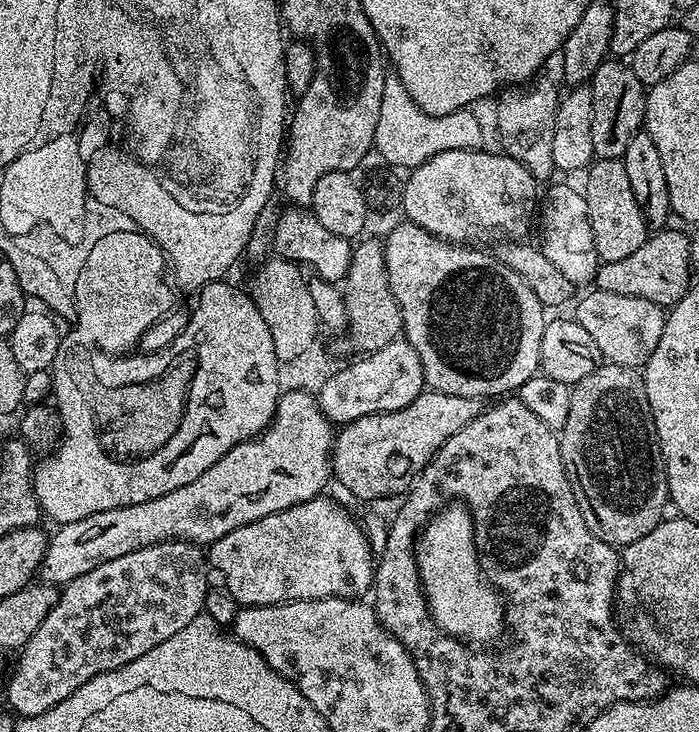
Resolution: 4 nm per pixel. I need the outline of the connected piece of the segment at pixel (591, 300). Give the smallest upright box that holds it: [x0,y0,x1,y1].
[574,291,665,369]

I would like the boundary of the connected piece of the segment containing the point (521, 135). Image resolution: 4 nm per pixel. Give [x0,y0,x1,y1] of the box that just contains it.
[496,55,562,182]

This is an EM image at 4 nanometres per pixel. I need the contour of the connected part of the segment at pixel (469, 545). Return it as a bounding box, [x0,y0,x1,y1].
[414,502,506,646]

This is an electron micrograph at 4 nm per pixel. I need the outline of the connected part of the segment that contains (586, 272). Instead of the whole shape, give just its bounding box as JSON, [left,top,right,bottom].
[538,184,600,286]

